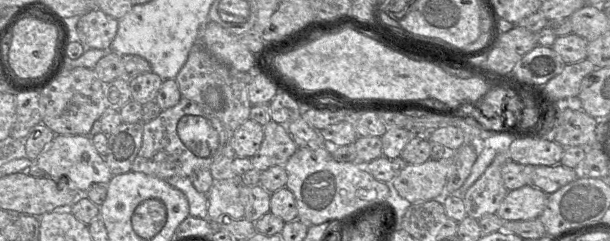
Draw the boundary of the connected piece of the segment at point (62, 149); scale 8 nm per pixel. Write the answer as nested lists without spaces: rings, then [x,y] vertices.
[[[101,117],[96,120],[89,136],[56,135],[49,146],[37,157],[35,164],[51,178],[66,179],[79,192],[87,192],[96,184],[108,184],[112,178],[104,157],[94,147],[91,137],[101,132]]]

